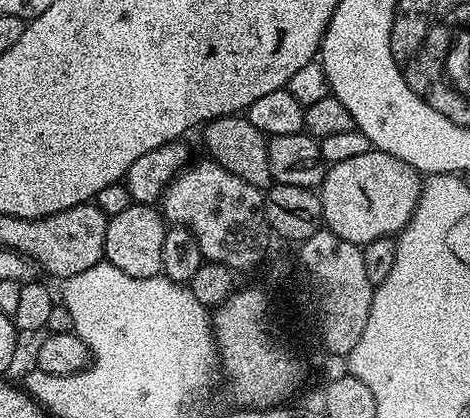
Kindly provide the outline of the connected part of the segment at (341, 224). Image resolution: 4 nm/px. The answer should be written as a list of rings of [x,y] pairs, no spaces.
[[[372,149],[369,153],[361,153],[361,157],[352,157],[349,161],[337,161],[330,164],[327,176],[323,178],[323,185],[318,188],[326,230],[337,233],[337,237],[345,241],[360,245],[398,236],[417,209],[417,201],[423,192],[423,184],[424,180],[420,172],[414,171],[408,163],[384,151]]]

